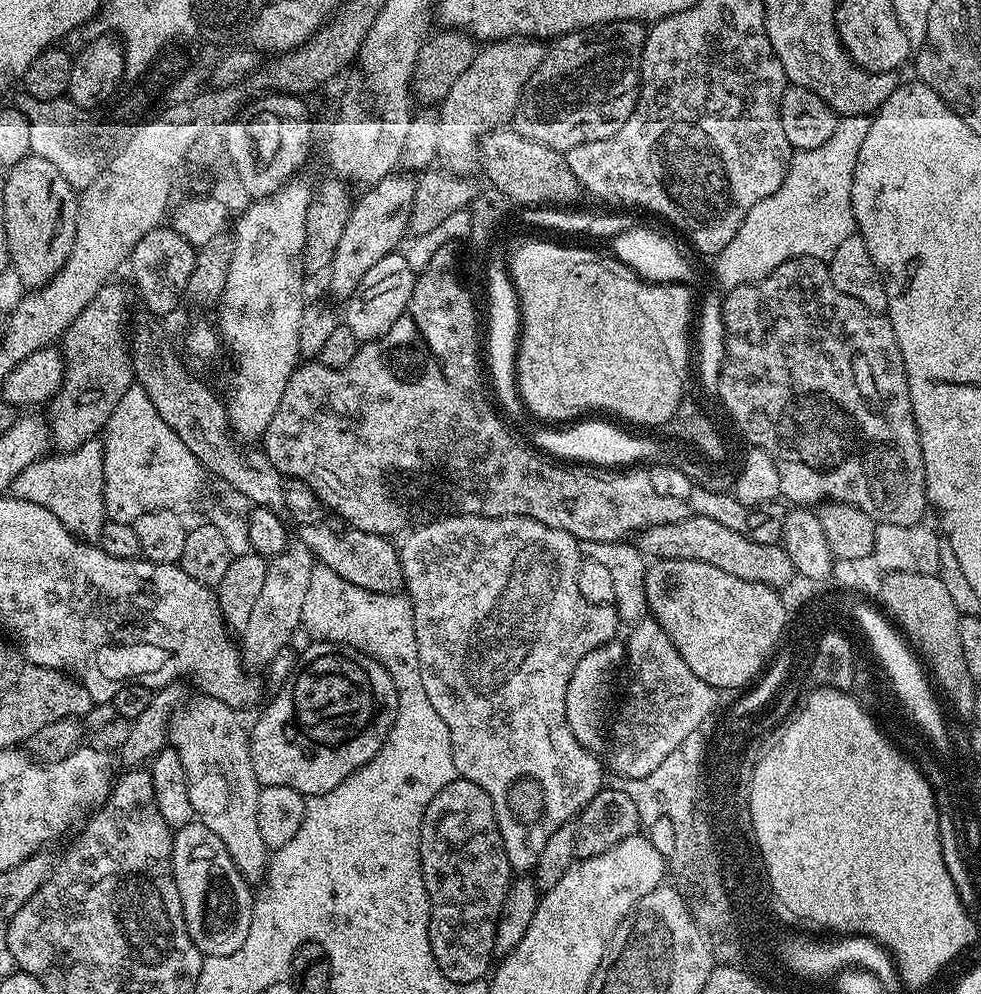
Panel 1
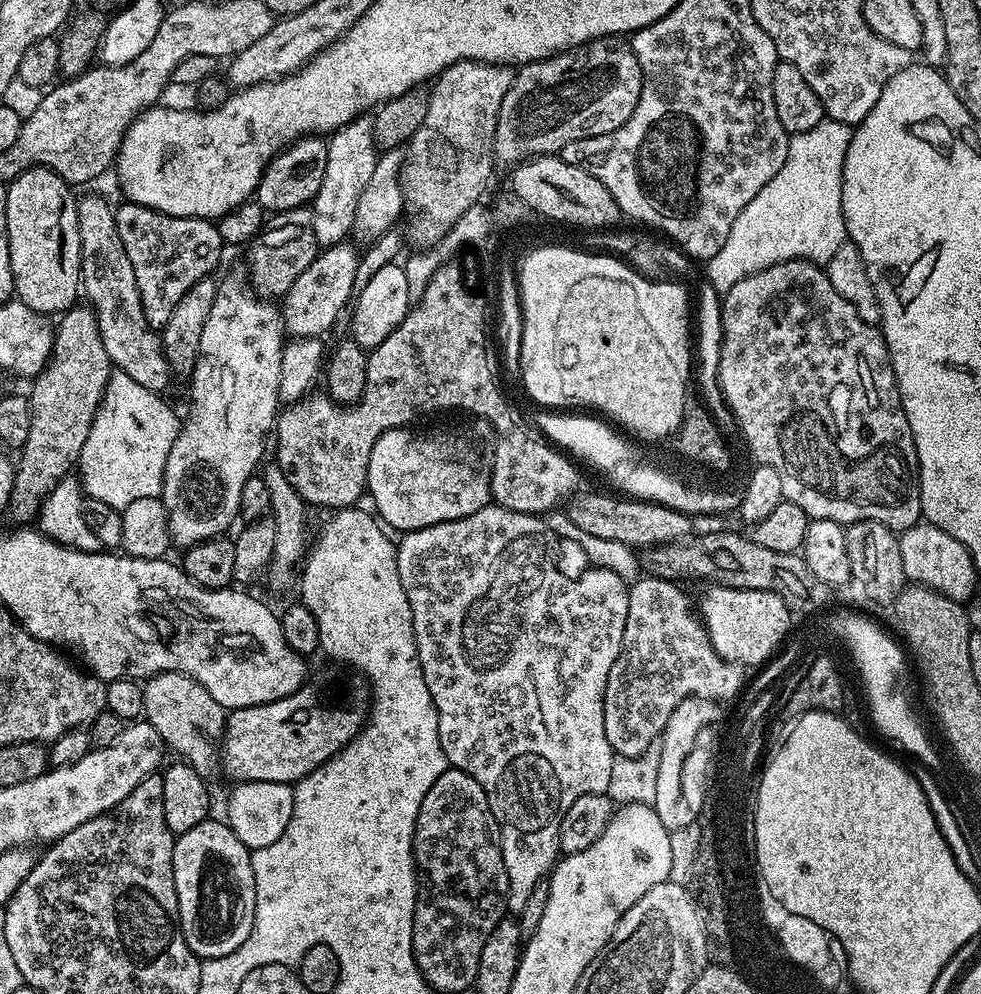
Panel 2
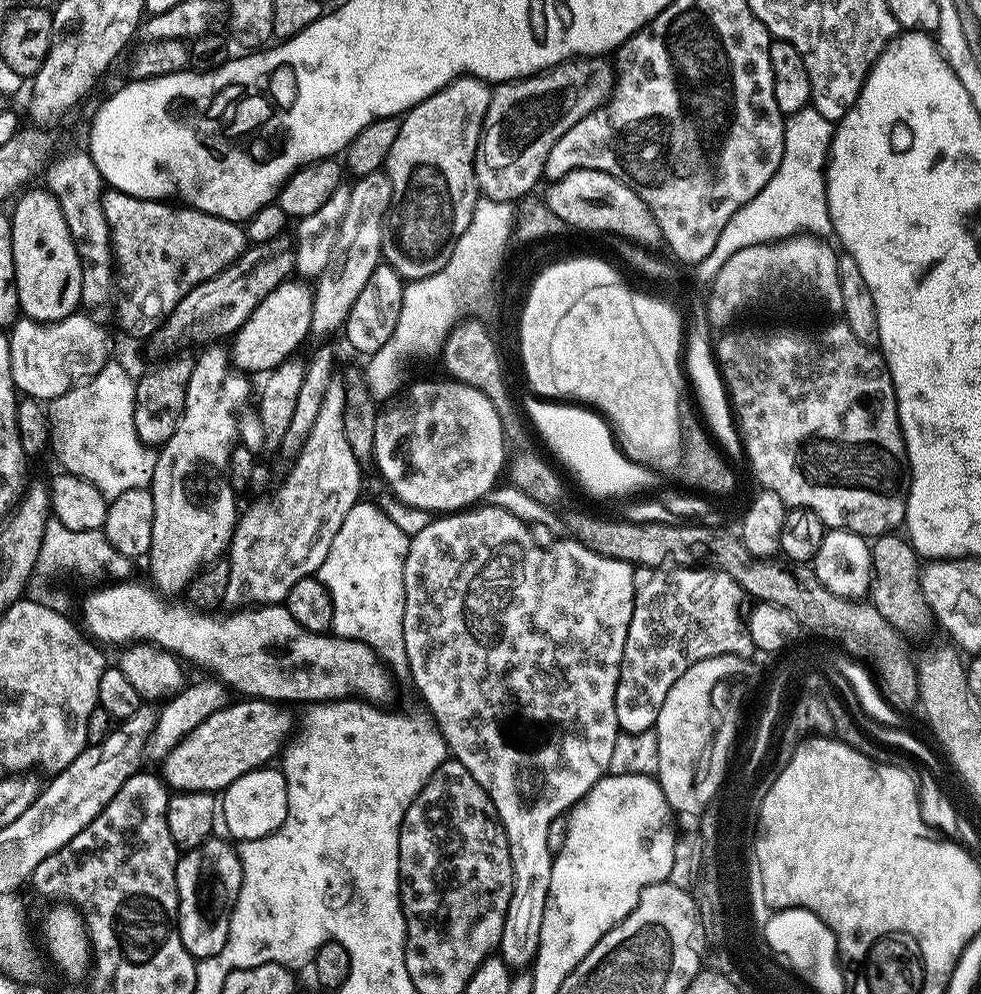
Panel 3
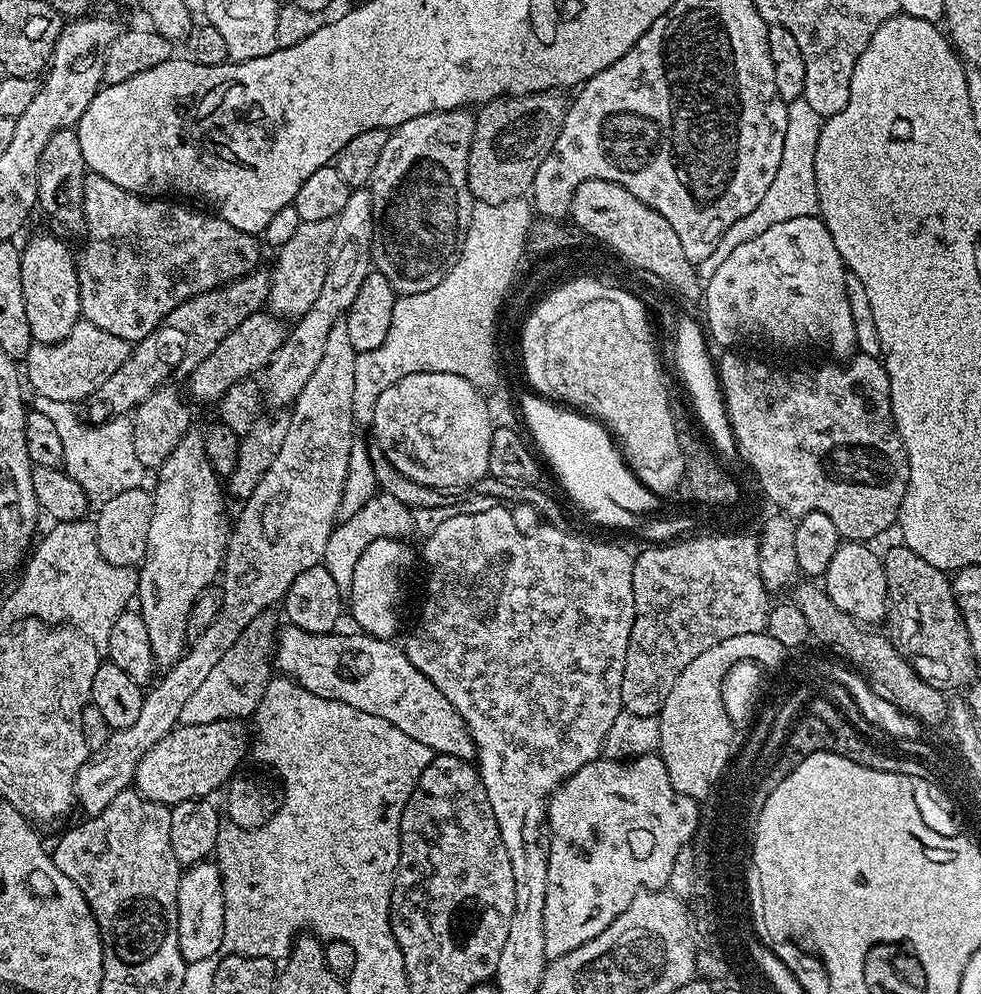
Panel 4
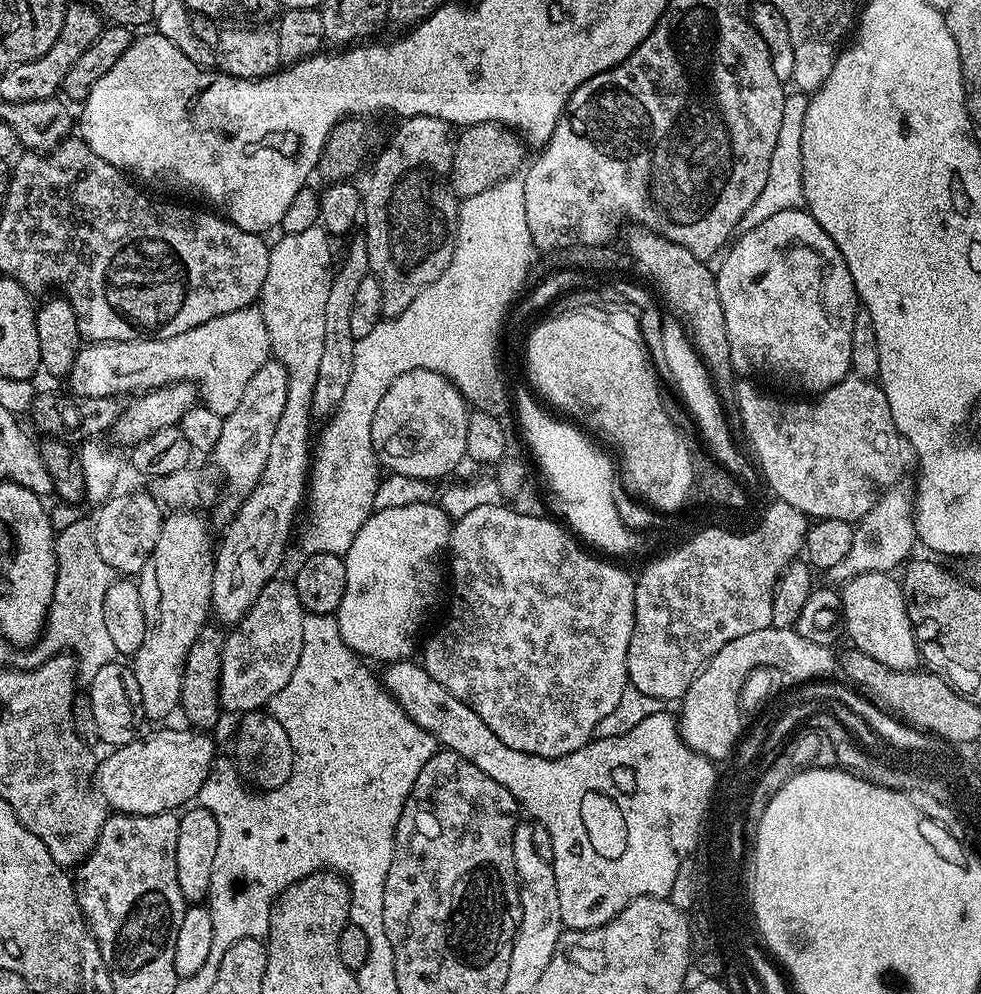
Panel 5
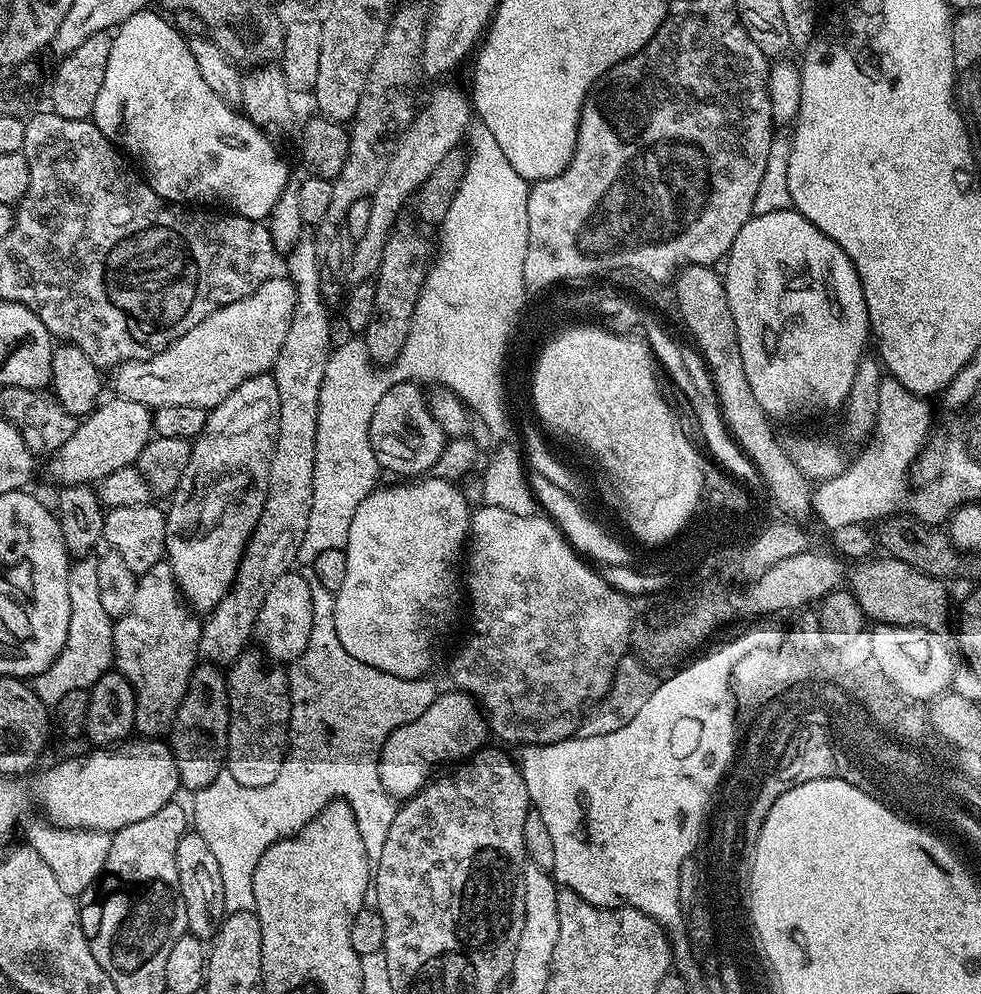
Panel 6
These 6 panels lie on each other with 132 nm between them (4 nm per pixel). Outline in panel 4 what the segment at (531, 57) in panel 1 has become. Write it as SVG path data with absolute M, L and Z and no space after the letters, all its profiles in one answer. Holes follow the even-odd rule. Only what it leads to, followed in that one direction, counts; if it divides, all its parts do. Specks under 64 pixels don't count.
M468 108L449 112L431 112L410 122L402 122L391 129L386 147L374 166L370 181L374 234L372 235L372 262L375 271L386 274L386 282L400 296L422 294L452 270L460 245L472 221L474 201L468 185L468 155L474 138L475 115Z

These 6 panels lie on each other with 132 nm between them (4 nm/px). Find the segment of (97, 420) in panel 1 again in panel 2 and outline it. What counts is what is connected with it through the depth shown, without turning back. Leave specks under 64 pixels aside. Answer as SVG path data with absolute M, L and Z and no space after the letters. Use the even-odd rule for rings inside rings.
M73 306L59 317L60 325L57 323L54 328L52 359L35 377L36 389L30 392L30 434L19 449L20 464L18 460L6 505L8 516L16 526L35 521L50 490L79 465L86 434L90 434L94 414L104 401L104 391L114 371L98 334L95 314L91 307L80 307Z

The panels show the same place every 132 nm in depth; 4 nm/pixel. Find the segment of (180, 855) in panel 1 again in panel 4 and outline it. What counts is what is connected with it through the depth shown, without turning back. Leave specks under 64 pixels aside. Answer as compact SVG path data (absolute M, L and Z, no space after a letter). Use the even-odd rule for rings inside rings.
M212 862L193 864L178 886L178 950L185 965L211 960L220 952L224 937L224 883Z

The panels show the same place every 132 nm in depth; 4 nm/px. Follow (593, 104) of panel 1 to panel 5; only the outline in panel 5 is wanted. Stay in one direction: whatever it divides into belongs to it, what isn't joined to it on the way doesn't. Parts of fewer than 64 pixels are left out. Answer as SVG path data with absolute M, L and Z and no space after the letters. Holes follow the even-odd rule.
M504 124L467 125L456 138L451 178L453 192L460 198L482 194L482 190L490 190L490 186L502 182L505 176L517 175L526 164L524 148L525 141Z

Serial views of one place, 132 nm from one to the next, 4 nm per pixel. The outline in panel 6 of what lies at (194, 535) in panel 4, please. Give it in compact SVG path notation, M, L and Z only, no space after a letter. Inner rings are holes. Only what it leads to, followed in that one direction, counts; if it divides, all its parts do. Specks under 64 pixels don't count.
M161 562L139 573L130 610L112 625L112 654L115 671L128 679L136 695L135 731L141 737L160 738L171 729L198 663L200 626L177 589L170 565Z

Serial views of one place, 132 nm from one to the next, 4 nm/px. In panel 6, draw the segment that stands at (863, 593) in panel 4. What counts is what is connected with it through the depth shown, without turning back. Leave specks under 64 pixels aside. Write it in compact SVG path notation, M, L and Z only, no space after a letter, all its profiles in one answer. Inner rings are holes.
M876 624L873 629L872 633L867 633L867 651L902 697L931 702L953 687L956 664L940 632L930 632L926 628L900 628L897 624Z

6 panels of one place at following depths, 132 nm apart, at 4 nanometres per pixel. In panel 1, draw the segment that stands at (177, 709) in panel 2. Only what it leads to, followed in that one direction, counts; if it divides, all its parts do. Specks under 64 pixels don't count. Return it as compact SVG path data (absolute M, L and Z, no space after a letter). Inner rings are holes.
M200 694L197 697L197 700L189 699L173 715L168 725L168 740L170 746L178 750L178 758L182 758L196 820L222 838L222 846L226 846L241 876L249 885L256 886L265 879L270 850L258 831L258 794L262 786L250 762L250 732L236 717L239 716L237 709L212 696Z

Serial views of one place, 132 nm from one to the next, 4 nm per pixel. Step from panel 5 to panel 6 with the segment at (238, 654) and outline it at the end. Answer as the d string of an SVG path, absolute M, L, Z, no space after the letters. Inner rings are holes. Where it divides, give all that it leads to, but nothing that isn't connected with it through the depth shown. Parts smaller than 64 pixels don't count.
M295 571L281 572L279 576L272 579L272 584L266 590L266 598L262 602L256 619L255 639L257 641L260 639L264 643L263 651L267 659L272 662L297 660L310 642L313 585L307 575L306 577L299 576Z

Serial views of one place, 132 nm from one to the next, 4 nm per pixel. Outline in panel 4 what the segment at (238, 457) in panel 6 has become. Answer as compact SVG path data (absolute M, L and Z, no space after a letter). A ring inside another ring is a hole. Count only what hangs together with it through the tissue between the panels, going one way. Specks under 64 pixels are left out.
M367 187L353 188L346 198L346 206L335 218L334 238L330 242L330 254L326 266L326 278L322 281L322 291L314 301L314 306L305 316L291 325L285 335L282 346L274 354L274 358L263 369L264 388L262 396L272 406L291 406L295 404L298 394L302 394L302 386L314 374L324 352L326 338L336 320L347 313L348 307L358 295L362 287L362 278L373 271L372 235L374 234L374 214L372 213L372 193Z

